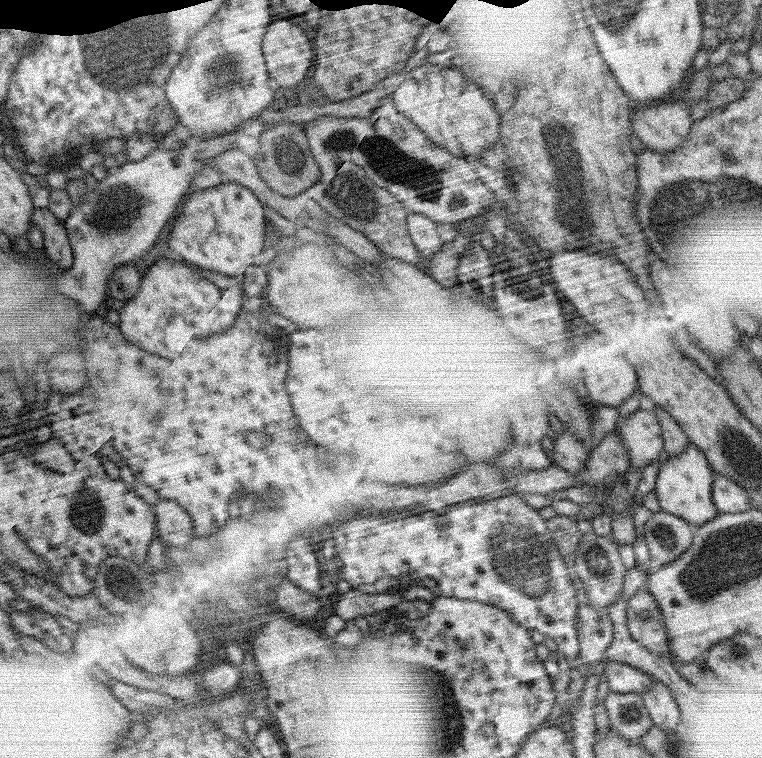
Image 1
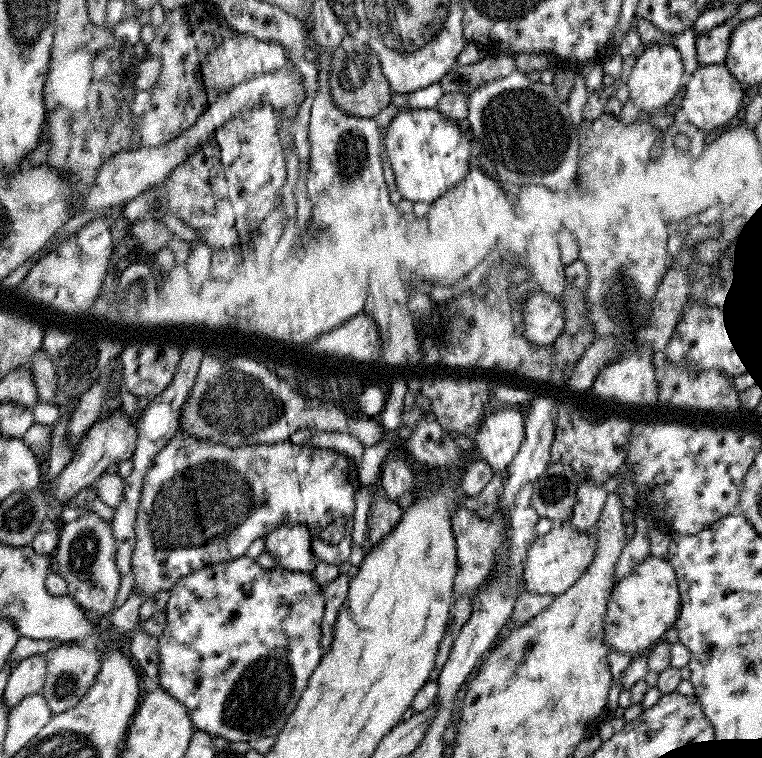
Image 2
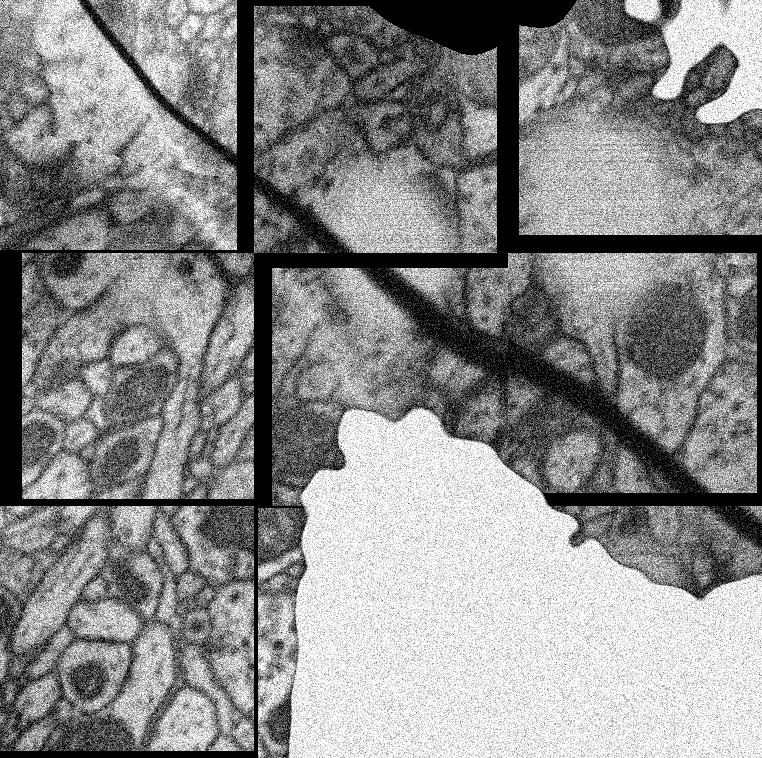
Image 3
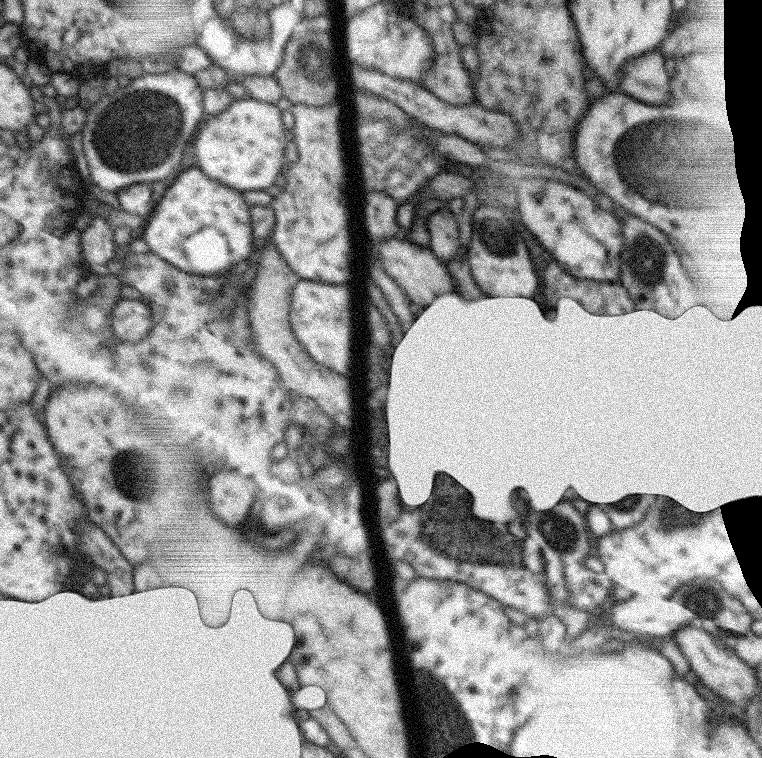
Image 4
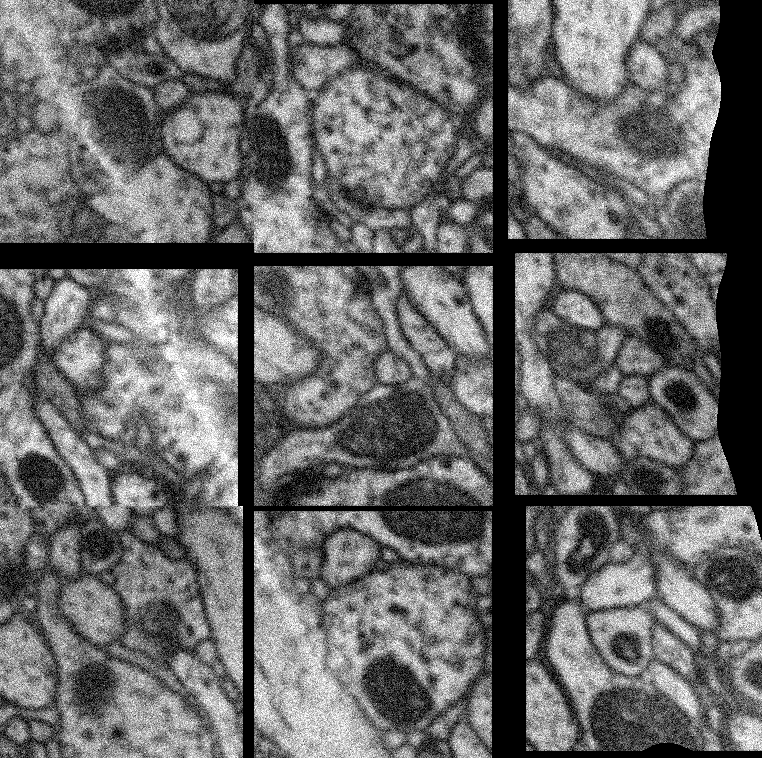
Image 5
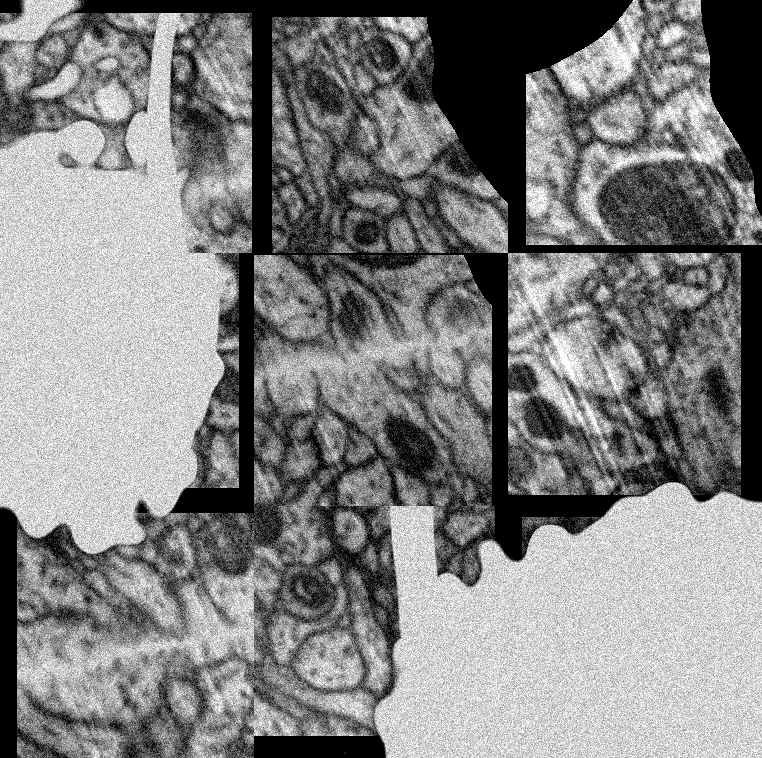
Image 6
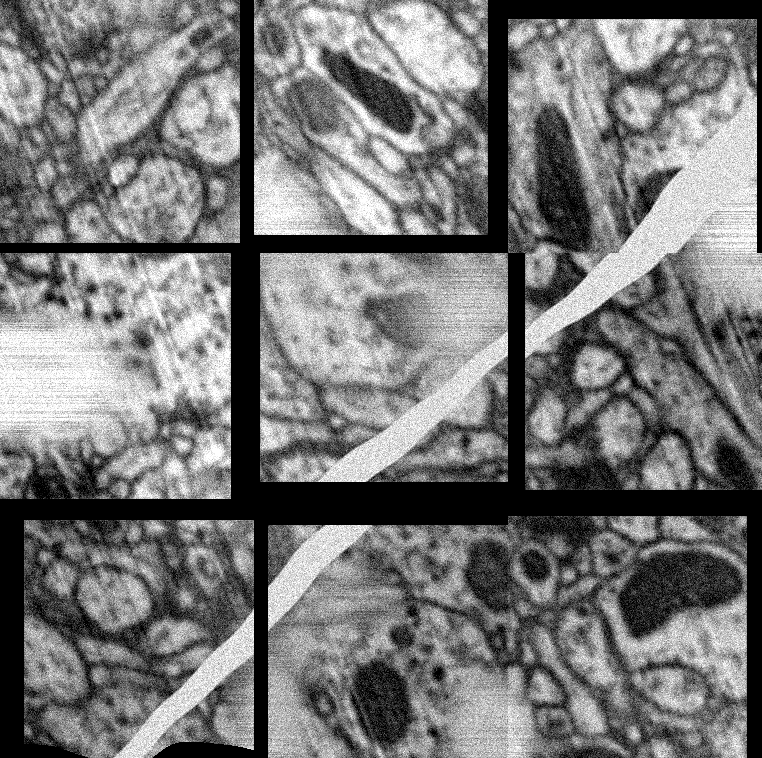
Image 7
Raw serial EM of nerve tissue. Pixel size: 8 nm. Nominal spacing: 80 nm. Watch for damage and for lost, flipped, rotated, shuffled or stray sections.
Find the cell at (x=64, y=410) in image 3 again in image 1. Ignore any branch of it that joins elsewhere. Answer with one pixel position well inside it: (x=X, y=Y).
(x=642, y=434)

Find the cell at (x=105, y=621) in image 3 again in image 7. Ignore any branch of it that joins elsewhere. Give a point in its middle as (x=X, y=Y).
(x=700, y=605)

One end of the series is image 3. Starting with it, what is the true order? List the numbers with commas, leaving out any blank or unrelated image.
3, 5, 2, 4, 6, 1, 7

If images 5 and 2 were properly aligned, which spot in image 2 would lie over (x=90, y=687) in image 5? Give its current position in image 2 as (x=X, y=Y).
(x=579, y=631)

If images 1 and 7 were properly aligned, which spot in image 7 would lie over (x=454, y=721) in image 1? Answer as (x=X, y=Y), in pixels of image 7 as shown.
(x=405, y=721)

